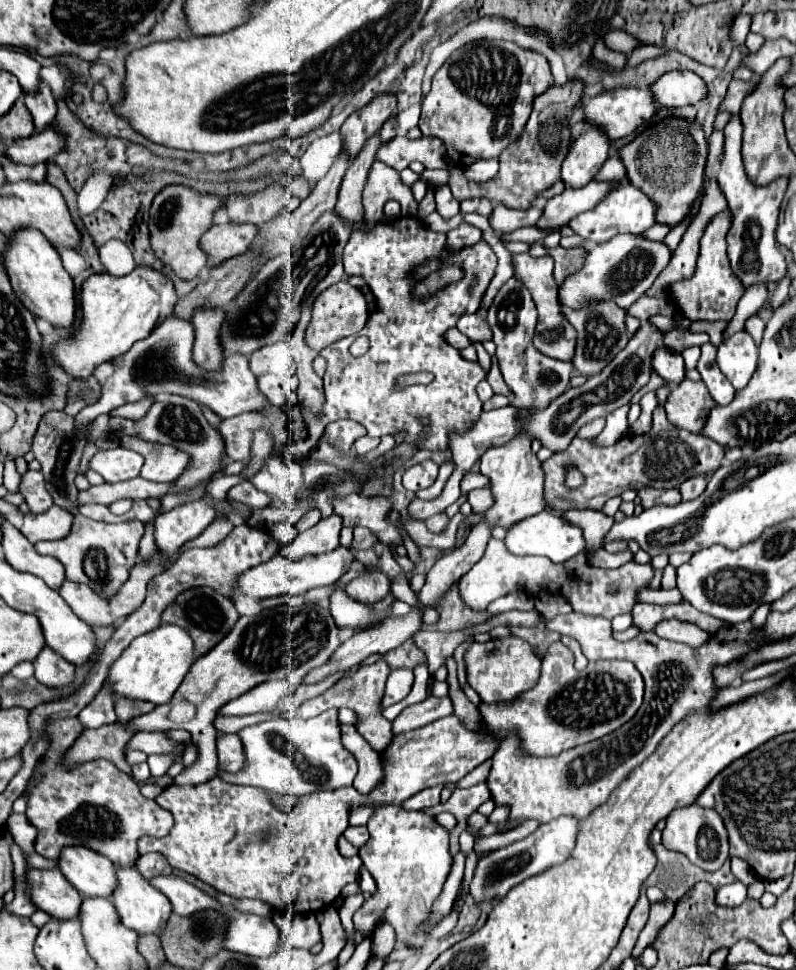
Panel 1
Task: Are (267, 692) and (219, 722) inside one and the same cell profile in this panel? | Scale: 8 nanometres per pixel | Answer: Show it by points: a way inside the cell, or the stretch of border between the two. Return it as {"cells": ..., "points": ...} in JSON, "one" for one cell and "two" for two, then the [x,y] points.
{"cells":"two","points":[[219,714],[225,716],[246,716],[258,713],[268,713]]}

